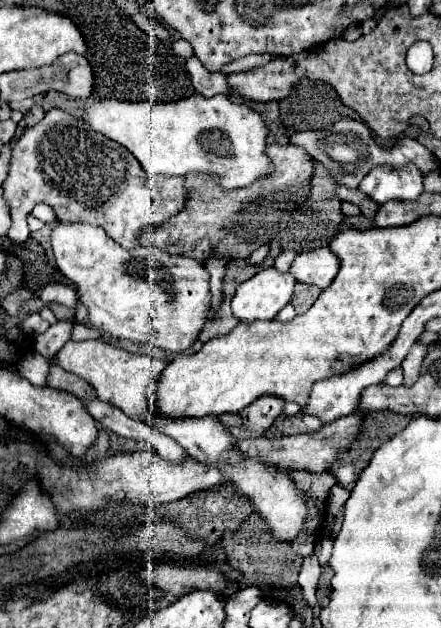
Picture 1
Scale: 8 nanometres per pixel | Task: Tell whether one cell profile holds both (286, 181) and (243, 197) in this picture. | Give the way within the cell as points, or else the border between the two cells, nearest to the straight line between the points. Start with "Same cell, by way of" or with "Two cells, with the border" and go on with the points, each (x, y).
Same cell, by way of (265, 190)

